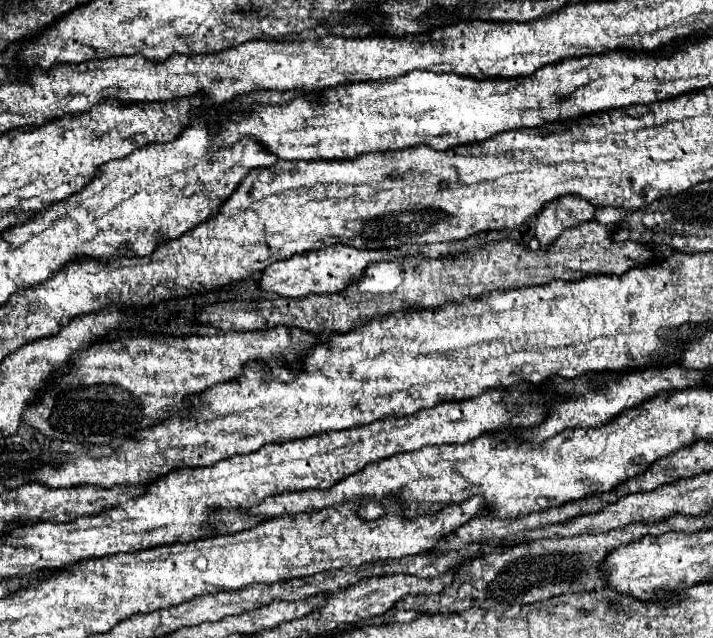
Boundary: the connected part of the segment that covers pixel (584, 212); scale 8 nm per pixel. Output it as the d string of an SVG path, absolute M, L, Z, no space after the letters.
M566 195L564 199L552 201L536 219L536 239L540 241L540 247L550 249L566 229L592 221L594 211L596 207L586 203L586 199L578 199L578 195Z

